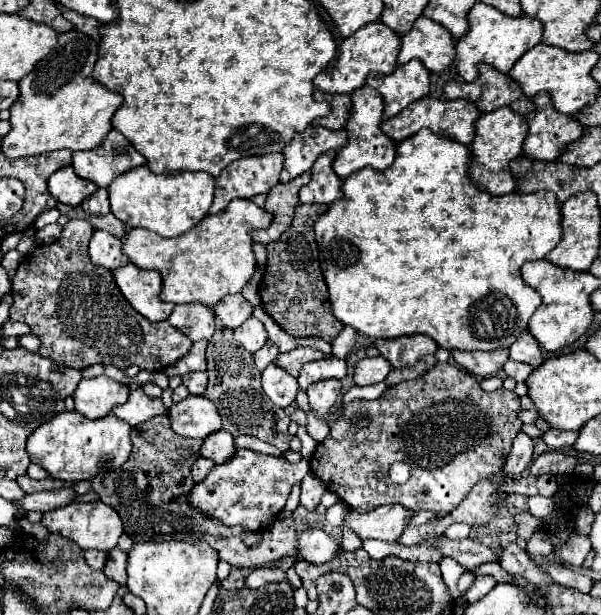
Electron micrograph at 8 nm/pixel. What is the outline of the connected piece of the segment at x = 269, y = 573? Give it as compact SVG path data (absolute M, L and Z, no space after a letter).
M263 566L263 568L255 568L245 578L247 588L261 588L261 586L271 584L271 582L287 582L287 574L275 566Z

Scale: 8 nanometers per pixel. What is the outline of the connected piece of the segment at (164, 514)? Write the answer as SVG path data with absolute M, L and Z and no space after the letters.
M167 416L151 418L141 426L131 430L133 450L125 466L105 472L91 480L89 492L97 494L101 502L113 506L125 524L125 534L133 542L165 542L165 540L185 540L197 542L205 534L219 536L239 536L245 544L261 540L259 532L247 532L239 526L225 526L217 518L203 514L189 504L189 492L195 486L191 476L191 466L201 456L201 442L197 438L185 438L173 432Z

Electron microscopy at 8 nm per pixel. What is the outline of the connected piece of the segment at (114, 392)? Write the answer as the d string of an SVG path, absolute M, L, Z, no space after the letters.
M107 376L97 378L83 378L73 392L75 398L75 410L81 412L85 418L97 420L111 414L115 406L121 406L127 402L131 394L131 388L127 384L115 382Z

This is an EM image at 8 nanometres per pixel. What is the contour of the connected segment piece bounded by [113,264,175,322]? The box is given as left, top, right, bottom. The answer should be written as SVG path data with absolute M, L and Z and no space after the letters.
M127 264L113 270L113 278L127 302L149 322L163 322L173 312L175 306L159 298L161 274L157 270L141 270L139 266Z

